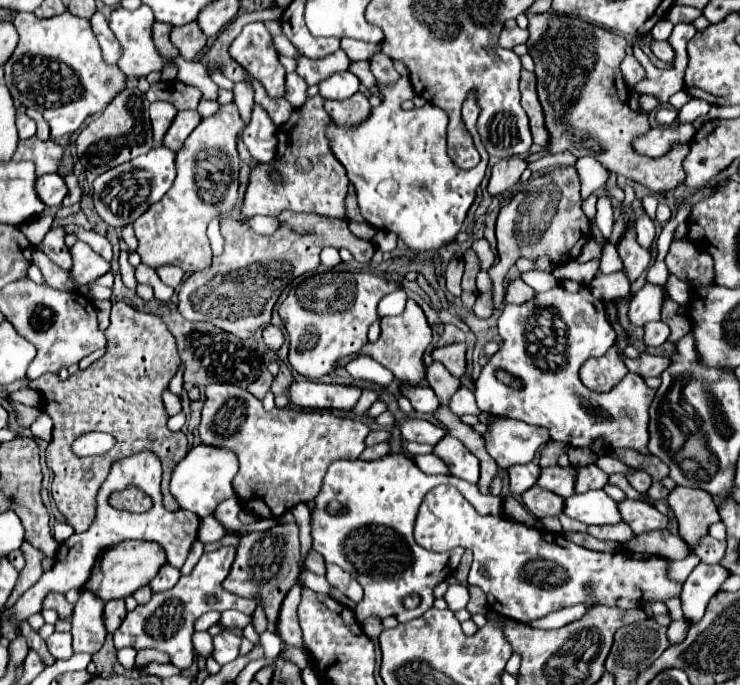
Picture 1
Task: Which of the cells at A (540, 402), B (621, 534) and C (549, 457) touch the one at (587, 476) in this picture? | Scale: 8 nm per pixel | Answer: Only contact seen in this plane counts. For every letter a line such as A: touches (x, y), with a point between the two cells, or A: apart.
A: apart
B: apart
C: apart

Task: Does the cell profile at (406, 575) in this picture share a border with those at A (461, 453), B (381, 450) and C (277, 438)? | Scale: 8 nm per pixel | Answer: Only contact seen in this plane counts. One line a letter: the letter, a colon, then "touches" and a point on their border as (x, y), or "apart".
A: touches (461, 478)
B: touches (374, 459)
C: touches (326, 470)

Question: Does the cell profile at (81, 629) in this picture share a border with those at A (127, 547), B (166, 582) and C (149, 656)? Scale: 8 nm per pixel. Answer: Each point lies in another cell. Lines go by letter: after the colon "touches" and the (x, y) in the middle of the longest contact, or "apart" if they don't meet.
A: touches (94, 595)
B: apart
C: apart

